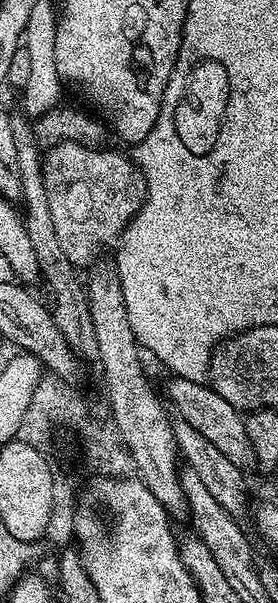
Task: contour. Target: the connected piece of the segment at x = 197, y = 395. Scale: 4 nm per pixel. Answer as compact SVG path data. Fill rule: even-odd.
M178 377L168 380L165 399L168 404L171 402L175 406L174 414L184 419L193 429L197 429L197 433L201 433L201 437L207 438L214 447L221 449L221 453L225 453L225 457L229 457L233 465L240 469L247 469L247 466L250 468L255 458L249 445L248 434L245 433L244 416L241 412L229 405L229 401L225 401L225 397L218 395L206 382L197 383Z

